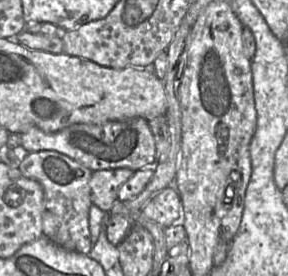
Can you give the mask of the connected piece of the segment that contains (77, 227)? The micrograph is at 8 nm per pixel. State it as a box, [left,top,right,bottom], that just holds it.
[18,150,93,255]

